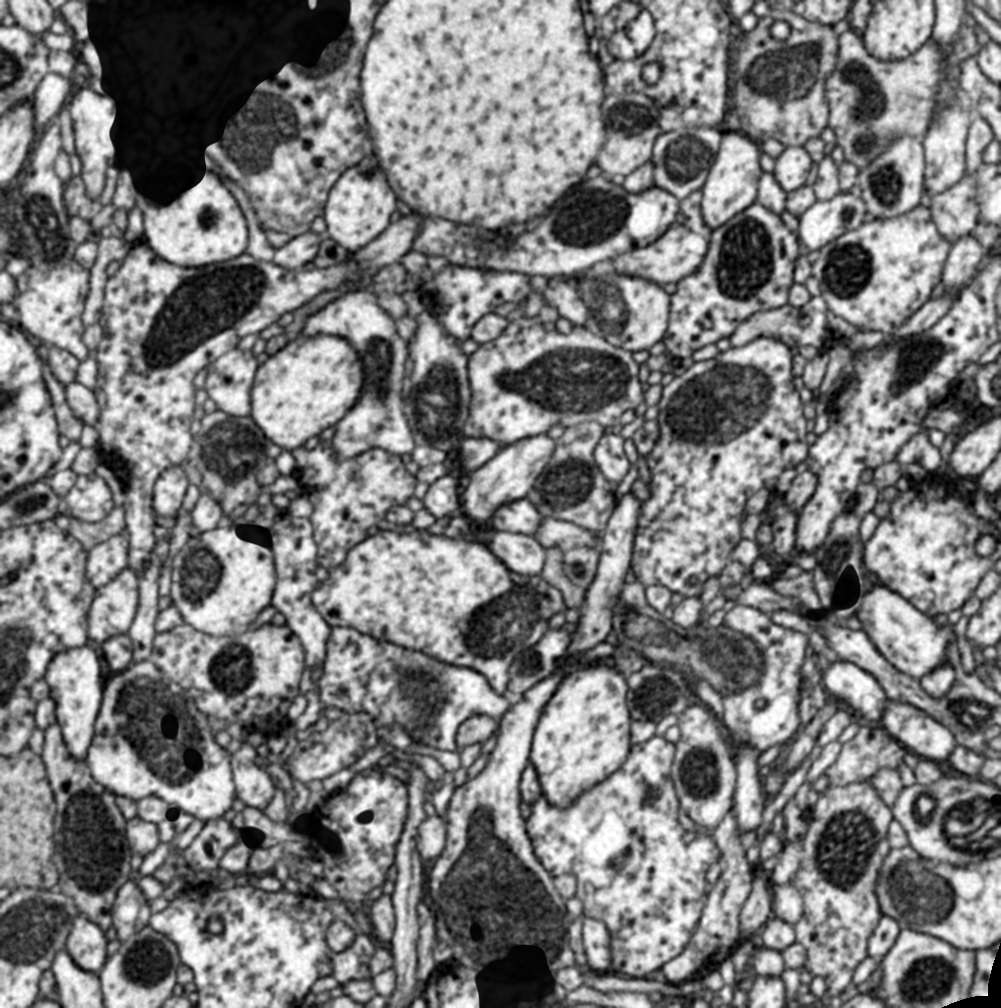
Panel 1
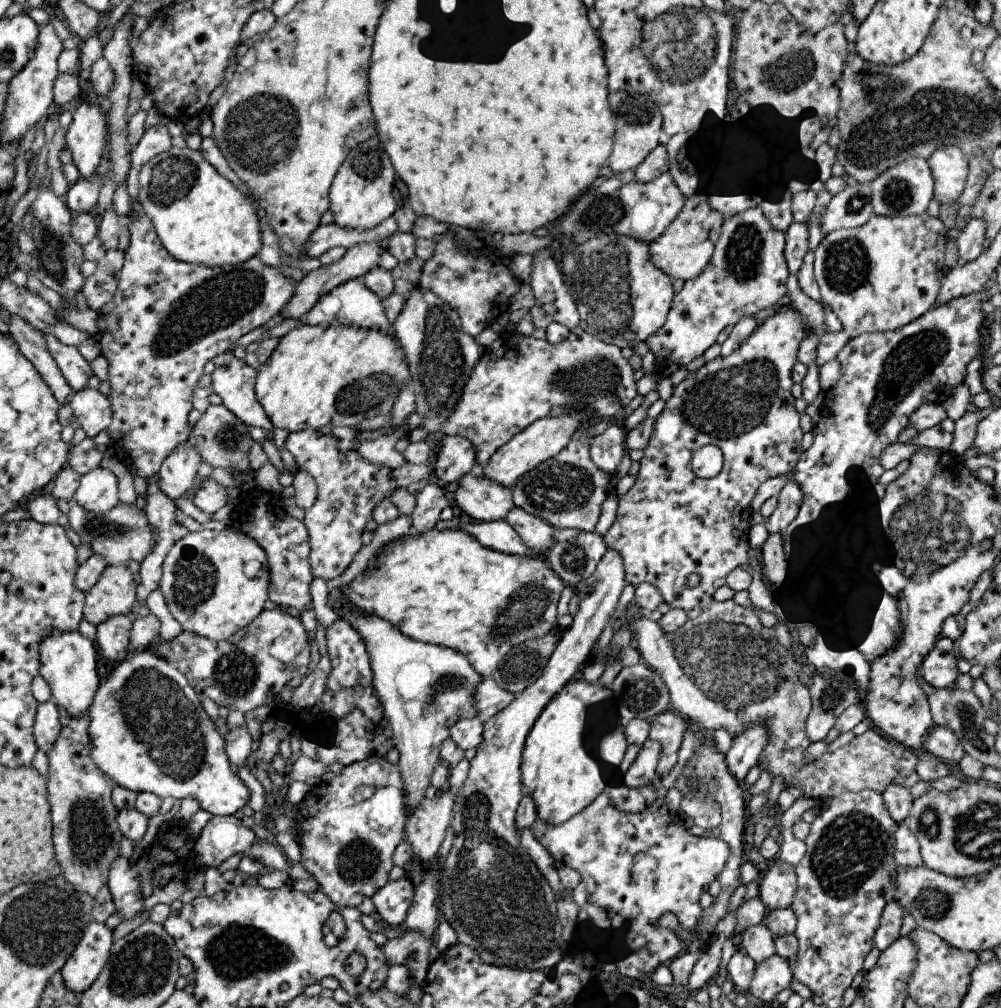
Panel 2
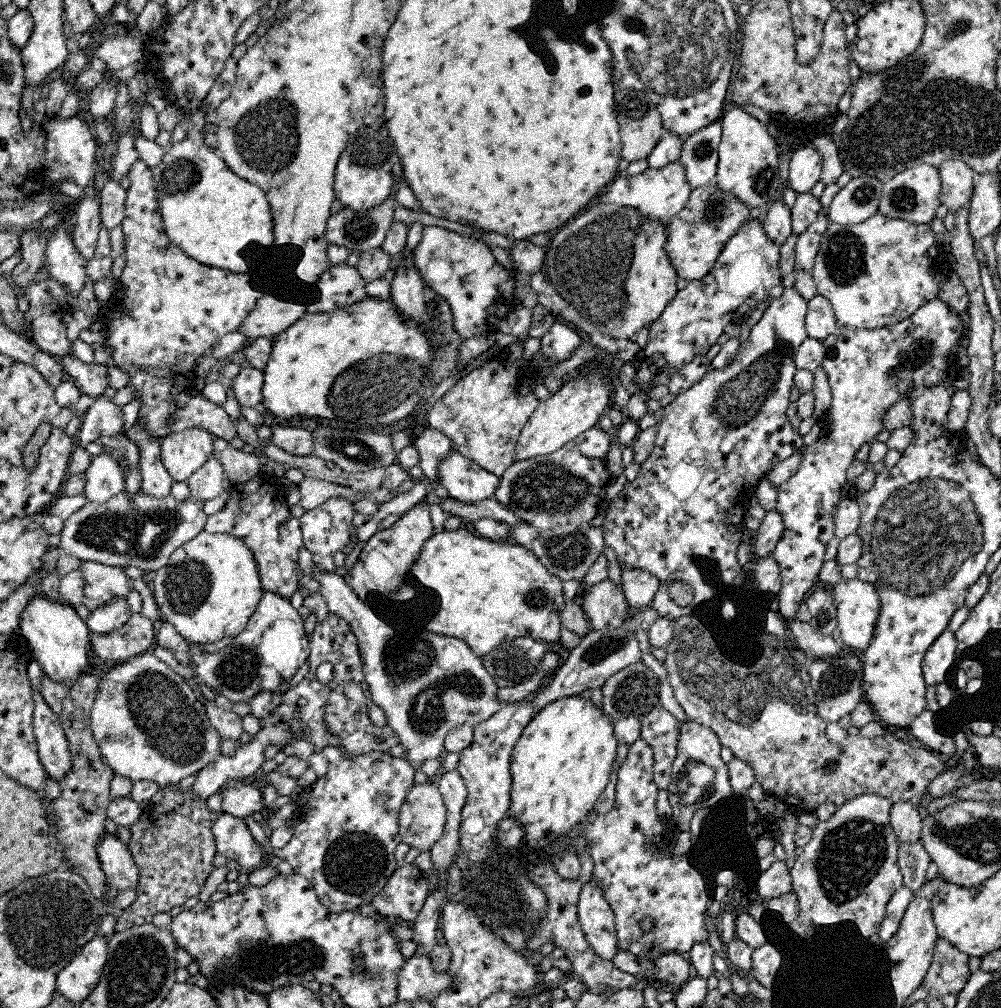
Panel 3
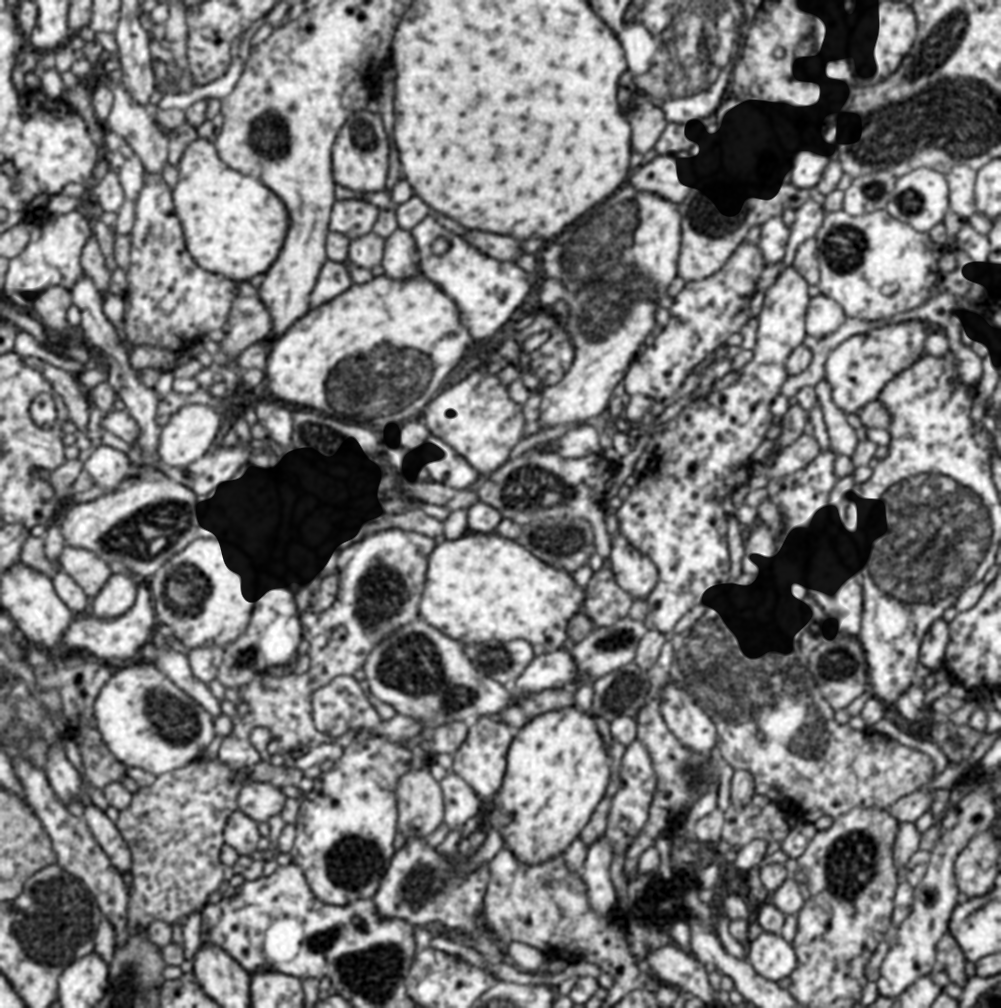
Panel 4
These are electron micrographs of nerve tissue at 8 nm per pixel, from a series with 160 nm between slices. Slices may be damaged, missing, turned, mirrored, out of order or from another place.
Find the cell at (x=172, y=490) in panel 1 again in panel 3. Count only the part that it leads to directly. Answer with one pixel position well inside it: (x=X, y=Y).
(x=185, y=452)

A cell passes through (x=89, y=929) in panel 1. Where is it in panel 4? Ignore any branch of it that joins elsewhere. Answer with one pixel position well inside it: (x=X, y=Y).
(x=83, y=987)

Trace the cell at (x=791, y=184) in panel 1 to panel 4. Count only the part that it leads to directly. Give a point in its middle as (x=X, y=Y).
(x=808, y=163)

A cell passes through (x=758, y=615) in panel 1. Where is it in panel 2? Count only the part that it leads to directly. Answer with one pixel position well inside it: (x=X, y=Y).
(x=745, y=751)

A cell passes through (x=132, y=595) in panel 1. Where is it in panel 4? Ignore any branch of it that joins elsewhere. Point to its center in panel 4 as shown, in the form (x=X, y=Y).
(x=90, y=570)

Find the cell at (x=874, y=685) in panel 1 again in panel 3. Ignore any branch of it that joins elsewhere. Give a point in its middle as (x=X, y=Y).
(x=868, y=370)

